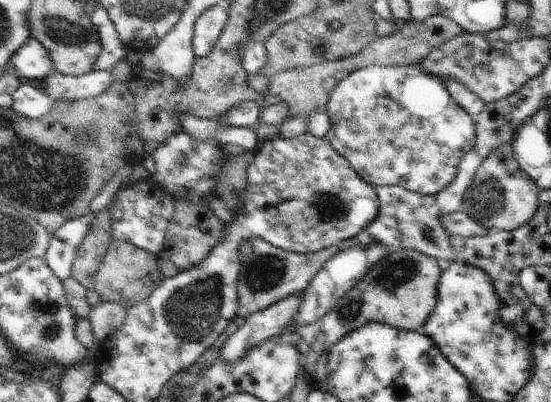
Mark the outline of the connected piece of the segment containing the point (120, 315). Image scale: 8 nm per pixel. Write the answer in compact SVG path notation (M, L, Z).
M102 301L88 314L96 340L102 342L107 336L114 334L126 320L128 310L118 302Z

